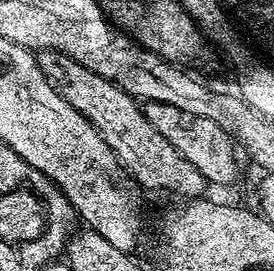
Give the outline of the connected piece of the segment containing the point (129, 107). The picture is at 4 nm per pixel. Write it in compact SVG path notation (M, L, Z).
M37 52L36 62L42 74L54 86L56 93L70 104L102 136L106 146L110 148L118 158L118 162L124 167L124 171L140 185L141 189L152 192L177 192L180 198L200 198L205 195L206 185L202 174L186 162L150 126L150 122L144 117L141 105L133 100L130 94L126 94L114 82L94 74L94 70L86 70L86 66L78 66L74 58L57 52Z

